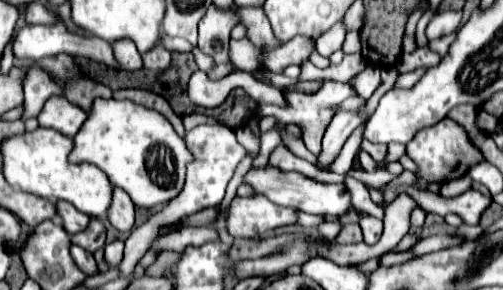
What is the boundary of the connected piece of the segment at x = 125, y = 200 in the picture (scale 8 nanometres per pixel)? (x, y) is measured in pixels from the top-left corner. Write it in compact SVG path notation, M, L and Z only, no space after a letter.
M120 187L112 189L112 203L108 207L106 219L118 229L118 231L130 231L134 225L134 203L130 201L128 193Z

